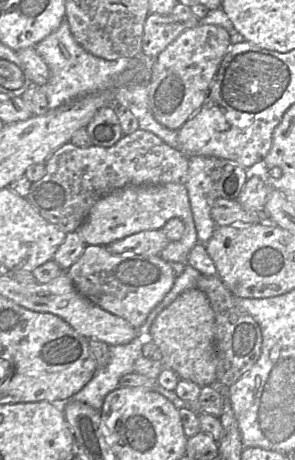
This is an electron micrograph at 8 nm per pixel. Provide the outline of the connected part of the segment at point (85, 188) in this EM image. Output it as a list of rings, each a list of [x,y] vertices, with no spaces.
[[[137,129],[123,137],[111,147],[90,146],[80,148],[68,142],[58,148],[45,162],[46,173],[38,181],[31,183],[26,199],[51,224],[64,233],[76,232],[87,218],[93,205],[106,194],[128,185],[160,185],[177,183],[185,185],[189,157],[161,140],[152,132]]]

